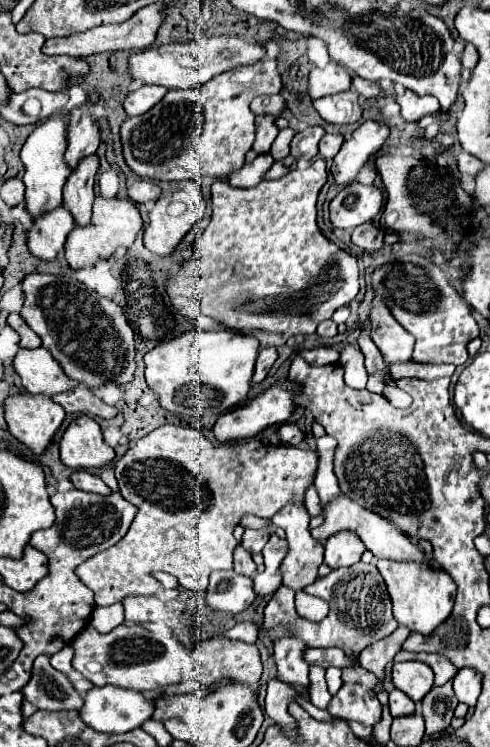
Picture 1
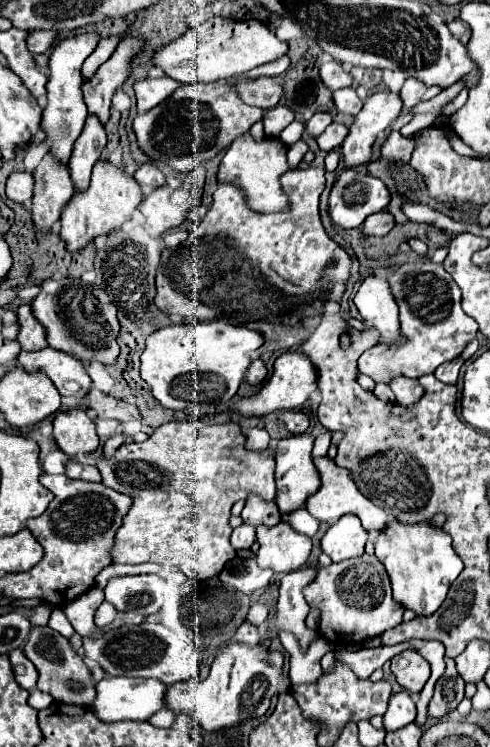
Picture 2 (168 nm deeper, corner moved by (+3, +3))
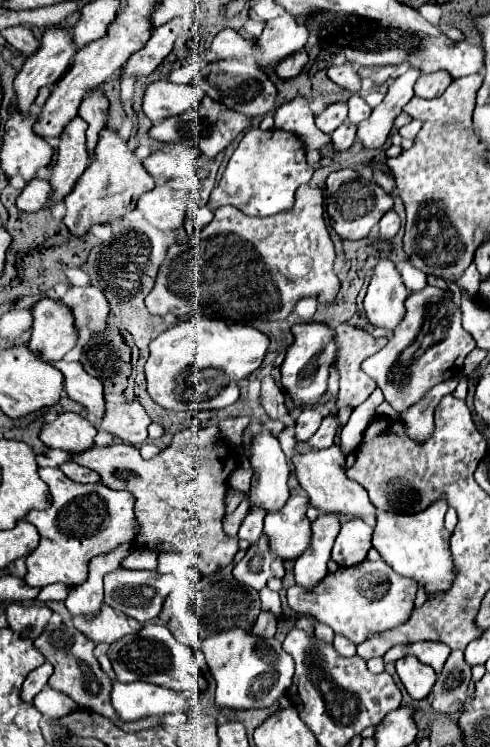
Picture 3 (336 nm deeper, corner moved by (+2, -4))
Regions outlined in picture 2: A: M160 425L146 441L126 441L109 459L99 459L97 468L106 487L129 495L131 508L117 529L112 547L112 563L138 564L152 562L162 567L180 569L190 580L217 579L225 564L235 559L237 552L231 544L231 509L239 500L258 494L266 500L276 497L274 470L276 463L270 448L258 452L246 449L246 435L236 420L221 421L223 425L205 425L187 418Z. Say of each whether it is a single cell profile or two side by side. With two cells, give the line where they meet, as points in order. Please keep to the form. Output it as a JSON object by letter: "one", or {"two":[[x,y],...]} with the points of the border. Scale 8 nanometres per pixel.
{"A":"one"}

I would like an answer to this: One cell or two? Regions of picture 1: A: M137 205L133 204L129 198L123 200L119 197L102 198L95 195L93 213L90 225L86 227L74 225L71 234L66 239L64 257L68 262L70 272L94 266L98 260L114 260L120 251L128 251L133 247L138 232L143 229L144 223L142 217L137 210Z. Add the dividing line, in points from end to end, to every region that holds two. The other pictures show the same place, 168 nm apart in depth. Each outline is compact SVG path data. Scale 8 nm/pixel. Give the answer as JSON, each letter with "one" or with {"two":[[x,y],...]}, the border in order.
{"A":"one"}

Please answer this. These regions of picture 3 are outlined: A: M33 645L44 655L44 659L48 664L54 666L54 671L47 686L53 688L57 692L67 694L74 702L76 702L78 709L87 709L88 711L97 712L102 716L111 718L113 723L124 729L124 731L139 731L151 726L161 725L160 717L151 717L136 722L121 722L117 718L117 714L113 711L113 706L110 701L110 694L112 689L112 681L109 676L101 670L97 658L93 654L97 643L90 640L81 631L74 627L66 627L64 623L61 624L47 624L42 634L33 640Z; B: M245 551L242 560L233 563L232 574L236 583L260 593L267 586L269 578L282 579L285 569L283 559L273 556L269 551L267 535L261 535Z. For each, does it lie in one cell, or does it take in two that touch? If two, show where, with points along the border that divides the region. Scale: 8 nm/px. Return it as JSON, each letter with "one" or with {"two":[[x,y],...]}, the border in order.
{"A":"one","B":"one"}

